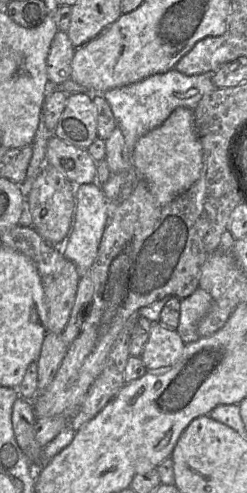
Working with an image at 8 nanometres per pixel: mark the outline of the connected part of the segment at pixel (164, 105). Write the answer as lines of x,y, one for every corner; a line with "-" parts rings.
175,68
160,74
151,75
139,82
114,88
102,93
111,107
117,127
121,129
127,150
133,153
137,141
160,126
177,107
194,111
204,95
213,92
212,73
188,76

